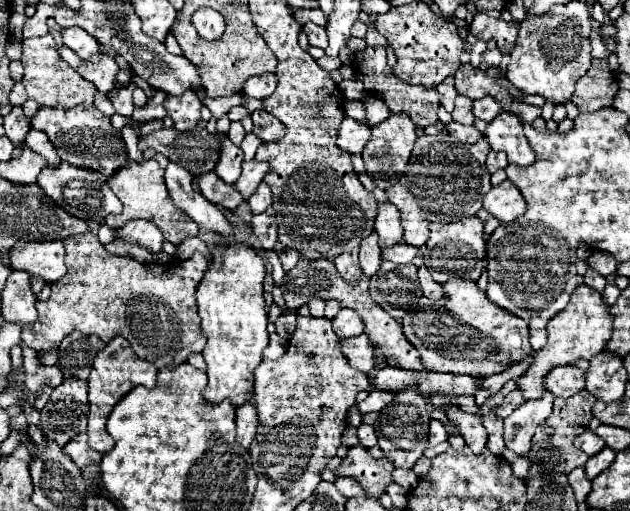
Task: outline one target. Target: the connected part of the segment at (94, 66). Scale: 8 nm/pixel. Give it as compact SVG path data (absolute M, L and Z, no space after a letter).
M60 46L58 48L58 54L60 58L72 66L84 80L92 82L98 92L108 92L108 90L114 90L114 78L118 74L118 64L110 58L110 56L104 56L104 54L94 54L92 58L88 60L82 60L78 58L72 50L68 50L66 46Z

